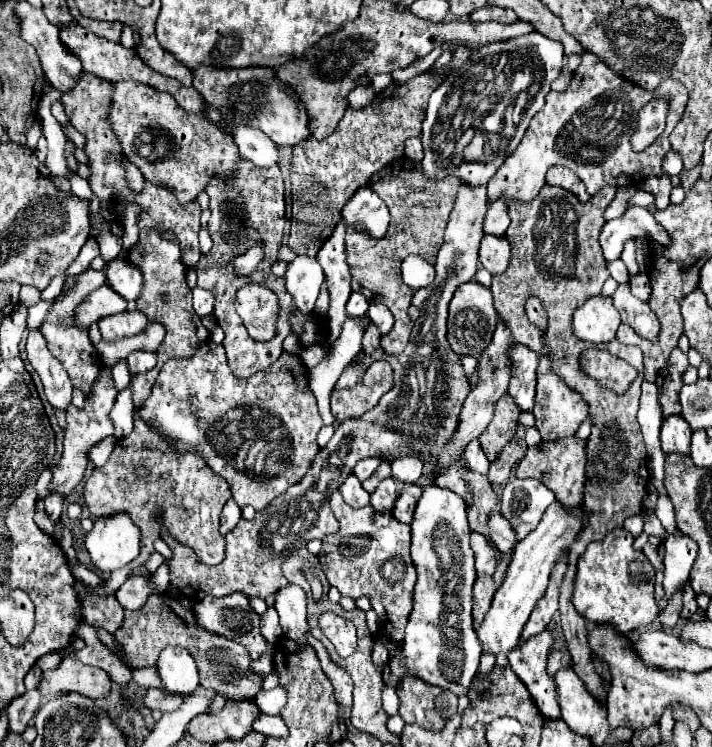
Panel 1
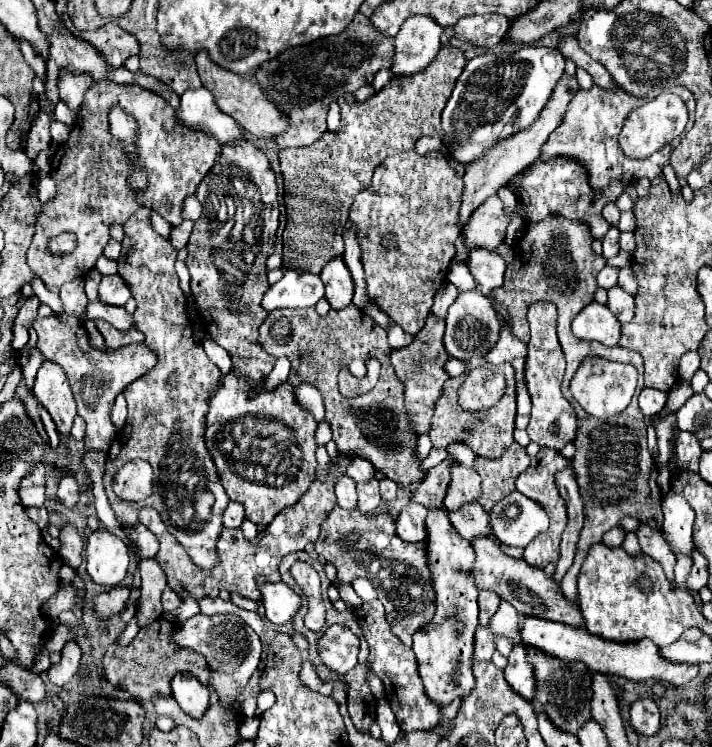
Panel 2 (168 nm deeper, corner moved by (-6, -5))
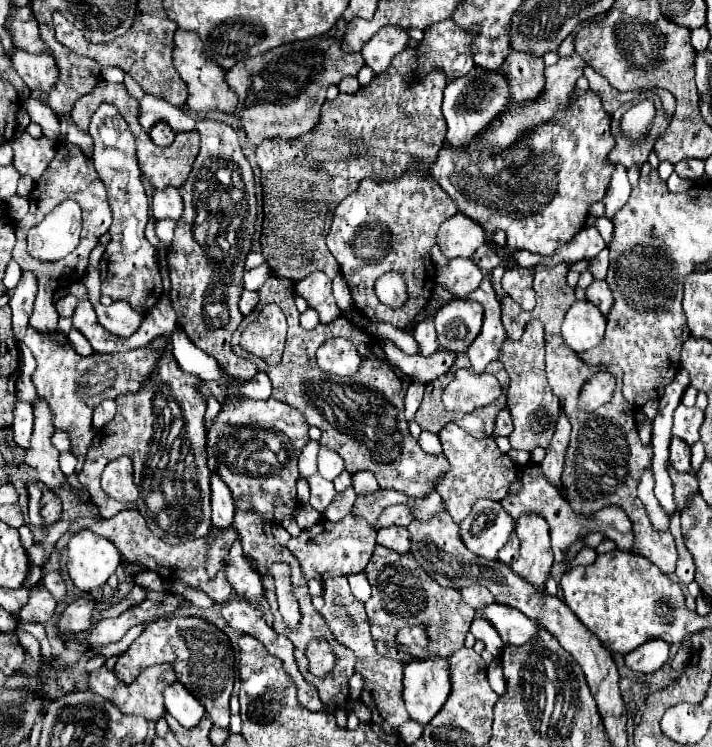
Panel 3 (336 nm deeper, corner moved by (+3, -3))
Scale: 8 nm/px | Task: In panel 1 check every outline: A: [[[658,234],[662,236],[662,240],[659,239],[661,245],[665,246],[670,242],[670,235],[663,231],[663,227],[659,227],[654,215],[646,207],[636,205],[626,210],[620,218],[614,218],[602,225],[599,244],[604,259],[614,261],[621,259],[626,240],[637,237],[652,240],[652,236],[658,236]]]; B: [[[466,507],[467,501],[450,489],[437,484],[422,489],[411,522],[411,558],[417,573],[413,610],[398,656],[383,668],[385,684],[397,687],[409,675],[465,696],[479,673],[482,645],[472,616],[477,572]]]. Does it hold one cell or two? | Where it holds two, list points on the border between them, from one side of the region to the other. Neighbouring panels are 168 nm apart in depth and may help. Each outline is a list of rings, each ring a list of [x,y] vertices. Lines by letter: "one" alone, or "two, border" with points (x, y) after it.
A: one
B: one

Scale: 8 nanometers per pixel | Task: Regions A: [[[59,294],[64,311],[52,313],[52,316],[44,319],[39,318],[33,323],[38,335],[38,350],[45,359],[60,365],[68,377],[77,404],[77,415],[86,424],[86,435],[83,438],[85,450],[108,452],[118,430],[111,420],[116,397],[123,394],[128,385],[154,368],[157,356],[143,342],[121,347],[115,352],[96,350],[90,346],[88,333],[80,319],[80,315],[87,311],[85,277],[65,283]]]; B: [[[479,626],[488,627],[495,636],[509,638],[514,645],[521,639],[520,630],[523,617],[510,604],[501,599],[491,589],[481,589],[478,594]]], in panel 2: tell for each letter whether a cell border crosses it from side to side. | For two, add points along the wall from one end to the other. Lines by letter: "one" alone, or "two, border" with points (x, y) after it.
A: one
B: two, border (502, 599), (494, 615), (489, 620), (488, 626)

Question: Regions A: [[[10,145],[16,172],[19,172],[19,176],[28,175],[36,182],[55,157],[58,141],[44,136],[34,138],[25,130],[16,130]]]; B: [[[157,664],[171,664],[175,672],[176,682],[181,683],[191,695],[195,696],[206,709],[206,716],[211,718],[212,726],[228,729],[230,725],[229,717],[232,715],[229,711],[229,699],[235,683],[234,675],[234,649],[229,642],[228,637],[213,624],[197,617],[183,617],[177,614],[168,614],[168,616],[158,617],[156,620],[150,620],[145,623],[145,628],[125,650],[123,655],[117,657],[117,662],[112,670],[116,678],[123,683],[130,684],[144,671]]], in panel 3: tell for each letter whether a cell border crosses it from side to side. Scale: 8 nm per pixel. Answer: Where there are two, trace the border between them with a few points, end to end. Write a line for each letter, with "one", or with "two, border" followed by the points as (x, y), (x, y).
A: one
B: one

